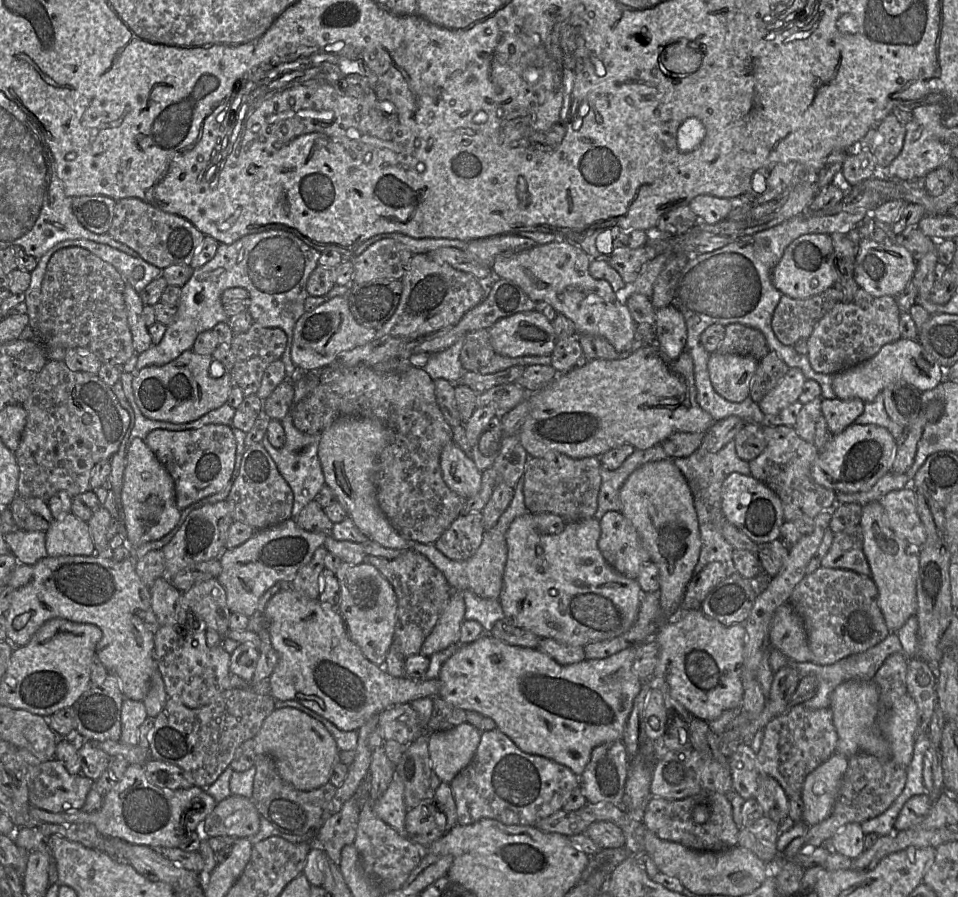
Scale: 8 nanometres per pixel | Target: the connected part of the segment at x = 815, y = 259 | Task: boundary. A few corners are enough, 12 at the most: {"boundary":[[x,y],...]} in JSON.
{"boundary":[[831,236],[795,239],[771,273],[774,287],[808,299],[833,287]]}

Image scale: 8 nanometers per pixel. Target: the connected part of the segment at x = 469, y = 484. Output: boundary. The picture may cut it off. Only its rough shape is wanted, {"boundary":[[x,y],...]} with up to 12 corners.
{"boundary":[[454,442],[444,446],[445,483],[469,499],[482,472]]}

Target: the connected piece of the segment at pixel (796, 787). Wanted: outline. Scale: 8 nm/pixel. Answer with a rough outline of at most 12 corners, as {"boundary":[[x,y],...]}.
{"boundary":[[797,704],[763,728],[756,757],[788,799],[836,752],[830,707]]}

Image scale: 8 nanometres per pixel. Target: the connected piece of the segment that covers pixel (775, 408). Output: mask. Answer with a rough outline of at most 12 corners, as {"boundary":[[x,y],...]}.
{"boundary":[[790,368],[758,403],[776,415],[798,400],[806,377]]}

